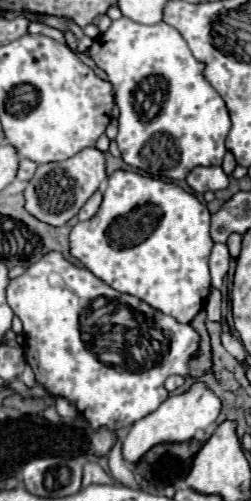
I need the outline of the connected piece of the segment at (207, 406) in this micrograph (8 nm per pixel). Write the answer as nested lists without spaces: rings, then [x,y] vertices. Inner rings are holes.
[[[194,382],[186,392],[168,396],[158,406],[158,410],[150,412],[142,420],[138,420],[130,428],[130,432],[122,444],[122,454],[128,462],[136,464],[138,458],[142,458],[142,454],[146,454],[146,450],[150,450],[150,446],[156,446],[158,442],[188,442],[188,440],[192,440],[198,432],[208,430],[216,422],[218,414],[220,414],[220,398],[204,382]]]

